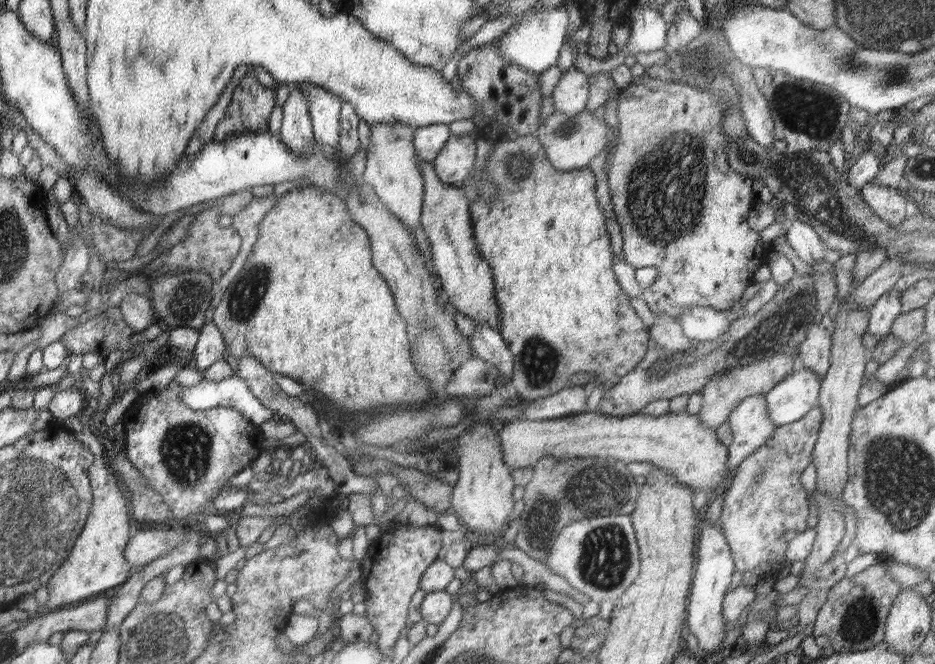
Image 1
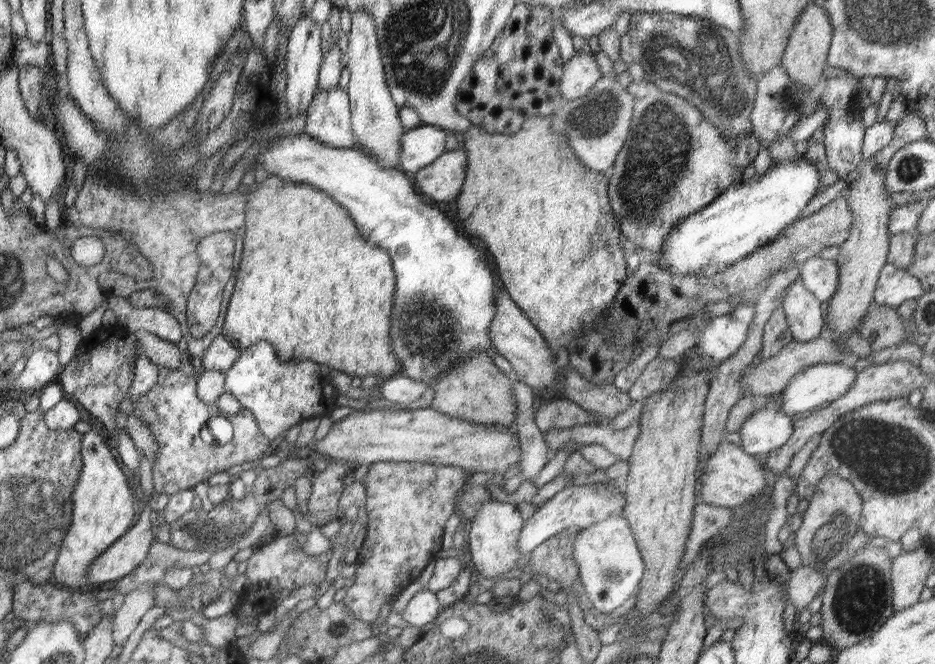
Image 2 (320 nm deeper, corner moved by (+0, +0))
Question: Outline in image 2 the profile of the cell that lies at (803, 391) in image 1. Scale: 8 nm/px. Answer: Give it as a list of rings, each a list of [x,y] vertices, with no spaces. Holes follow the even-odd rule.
[[[842,363],[815,364],[795,374],[786,385],[783,398],[780,399],[780,410],[786,415],[798,412],[814,412],[828,406],[832,401],[844,396],[856,380],[857,372],[854,367]]]

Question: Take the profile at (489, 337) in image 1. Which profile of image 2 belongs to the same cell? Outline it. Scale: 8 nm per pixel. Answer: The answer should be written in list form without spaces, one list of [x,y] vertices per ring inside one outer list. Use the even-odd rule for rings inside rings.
[[[513,378],[513,399],[517,404],[514,427],[521,448],[519,474],[523,481],[533,482],[540,470],[551,460],[552,452],[544,440],[543,432],[535,423],[535,390]]]

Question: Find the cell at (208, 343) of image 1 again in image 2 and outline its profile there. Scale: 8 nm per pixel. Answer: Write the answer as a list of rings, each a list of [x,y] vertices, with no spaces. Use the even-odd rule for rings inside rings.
[[[219,335],[211,342],[201,358],[196,362],[201,370],[226,372],[239,360],[242,350],[224,335]]]

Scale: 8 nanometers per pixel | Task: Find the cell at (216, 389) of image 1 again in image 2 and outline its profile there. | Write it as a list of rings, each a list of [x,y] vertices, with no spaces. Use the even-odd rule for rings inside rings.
[[[258,341],[242,350],[239,360],[225,372],[225,392],[228,392],[242,404],[242,408],[251,410],[260,421],[264,434],[275,443],[282,439],[286,431],[302,421],[327,416],[335,406],[337,390],[330,379],[331,368],[322,366],[312,359],[284,360],[276,354],[271,342]]]

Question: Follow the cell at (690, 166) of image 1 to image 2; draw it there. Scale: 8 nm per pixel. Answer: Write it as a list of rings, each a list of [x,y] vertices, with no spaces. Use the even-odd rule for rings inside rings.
[[[648,81],[631,82],[626,90],[633,96],[633,119],[624,147],[608,175],[608,196],[623,238],[637,248],[660,254],[667,234],[680,220],[708,206],[731,184],[742,181],[744,169],[752,164],[764,144],[753,133],[740,144],[732,144],[697,106],[681,96],[659,90]]]

